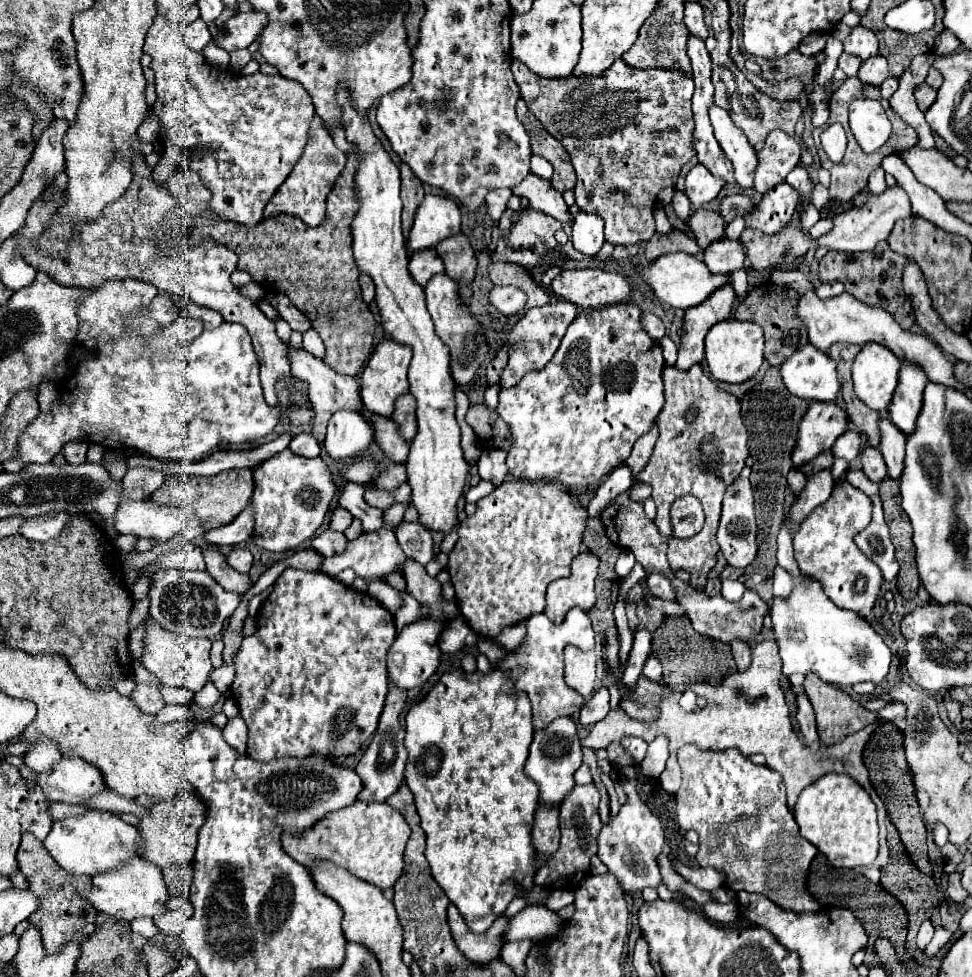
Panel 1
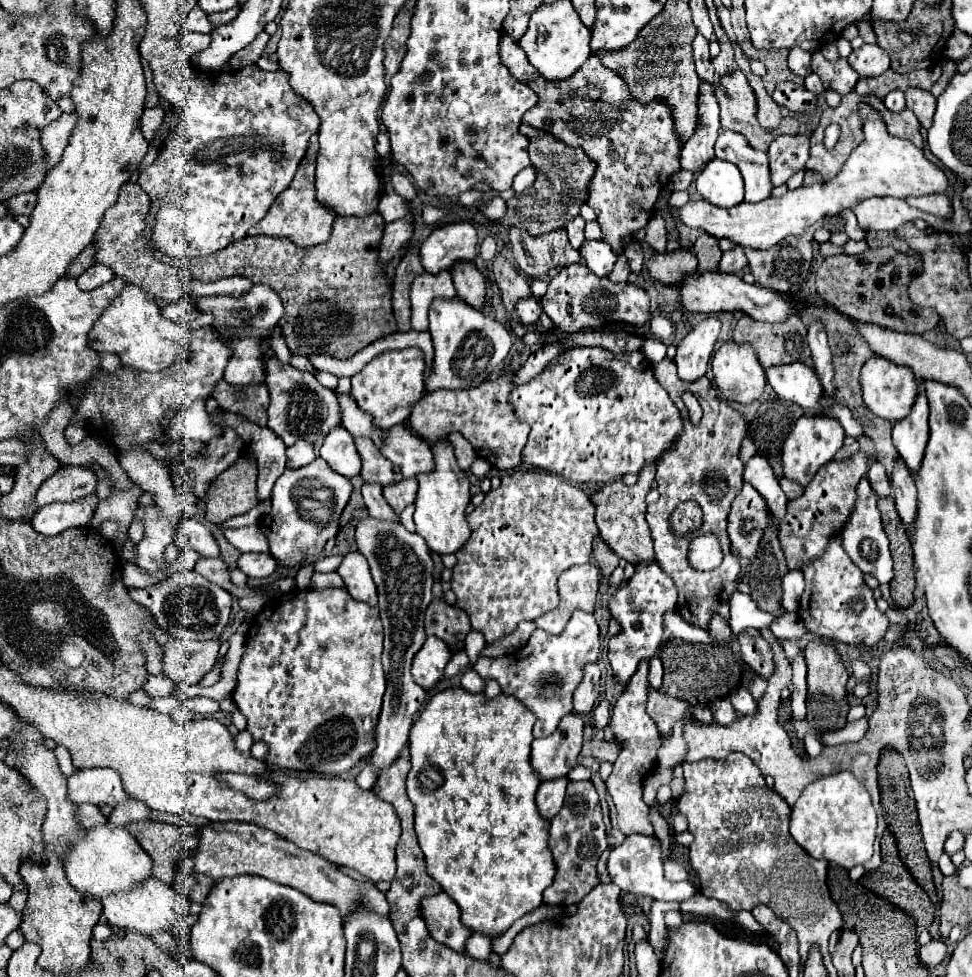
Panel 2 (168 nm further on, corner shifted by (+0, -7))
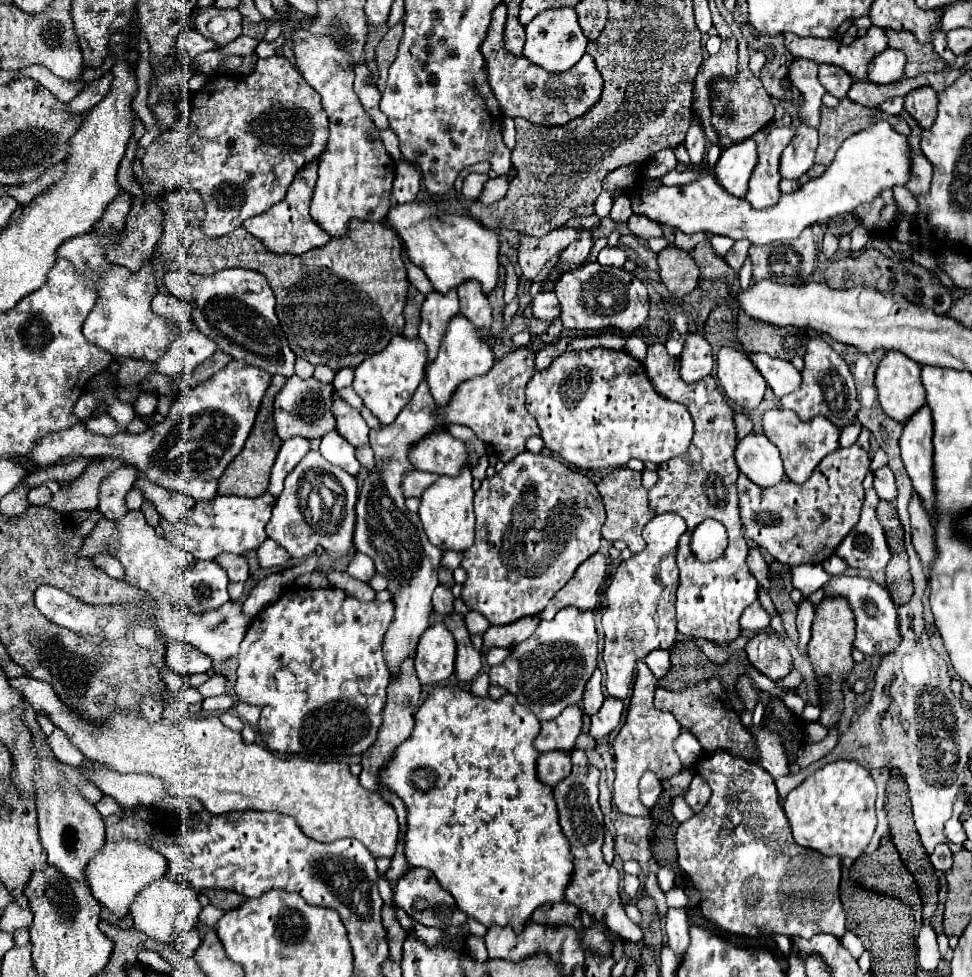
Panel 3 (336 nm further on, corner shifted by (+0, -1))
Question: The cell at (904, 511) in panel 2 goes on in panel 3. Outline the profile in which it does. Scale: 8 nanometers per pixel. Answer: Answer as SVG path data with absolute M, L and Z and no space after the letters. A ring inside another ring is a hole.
M912 496L910 498L910 536L914 550L918 552L922 566L930 568L930 560L934 560L934 528L932 528L932 518L926 512L922 498Z

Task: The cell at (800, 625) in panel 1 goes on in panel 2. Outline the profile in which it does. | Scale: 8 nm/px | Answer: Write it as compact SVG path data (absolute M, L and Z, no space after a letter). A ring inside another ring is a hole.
M754 454L746 464L744 464L744 482L752 484L766 500L772 510L772 514L780 520L786 514L786 504L788 498L782 492L778 478L774 474L774 468L770 466L768 458L762 454Z

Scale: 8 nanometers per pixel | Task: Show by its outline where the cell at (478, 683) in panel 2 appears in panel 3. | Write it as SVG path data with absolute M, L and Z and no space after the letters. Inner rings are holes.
M480 674L480 676L476 676L476 678L472 680L470 690L472 690L474 694L478 694L478 696L486 696L486 694L488 694L488 686L490 686L488 674Z

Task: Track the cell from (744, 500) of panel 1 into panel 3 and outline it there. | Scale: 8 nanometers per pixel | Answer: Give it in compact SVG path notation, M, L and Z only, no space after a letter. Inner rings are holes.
M860 446L838 448L838 452L826 456L814 470L814 476L804 484L782 484L772 488L760 488L740 474L738 478L738 502L740 518L746 536L762 550L788 566L822 564L834 554L838 544L846 538L850 528L858 522L864 502L862 480L870 470L870 456Z

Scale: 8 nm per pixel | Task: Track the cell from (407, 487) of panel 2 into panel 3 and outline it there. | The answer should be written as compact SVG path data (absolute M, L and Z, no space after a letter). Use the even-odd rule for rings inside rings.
M418 470L406 472L404 478L402 478L402 494L404 494L404 498L420 496L434 480L438 480L438 476L430 474L430 472L418 472Z

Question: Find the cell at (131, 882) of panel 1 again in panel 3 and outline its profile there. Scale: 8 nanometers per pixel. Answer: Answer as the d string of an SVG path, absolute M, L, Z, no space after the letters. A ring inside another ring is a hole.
M160 878L160 880L154 880L152 884L148 884L142 892L138 892L138 896L134 898L134 902L128 908L128 914L132 916L136 930L148 934L156 942L168 942L172 934L192 930L198 922L200 910L202 908L196 900L196 892L190 886L180 886L174 880Z

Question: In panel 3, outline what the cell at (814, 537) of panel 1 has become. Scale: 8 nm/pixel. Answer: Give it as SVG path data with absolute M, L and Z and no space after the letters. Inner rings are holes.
M830 576L830 580L822 586L826 598L844 598L854 616L856 616L854 648L864 654L888 654L898 646L898 614L896 604L892 602L886 588L876 584L870 578L860 576Z

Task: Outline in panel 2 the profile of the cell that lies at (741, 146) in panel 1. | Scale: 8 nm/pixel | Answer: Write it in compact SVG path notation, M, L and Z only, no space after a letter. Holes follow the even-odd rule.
M722 130L716 140L716 158L734 162L742 178L746 182L746 202L760 202L770 198L772 182L770 182L770 168L768 168L768 154L754 150L742 134L732 130Z

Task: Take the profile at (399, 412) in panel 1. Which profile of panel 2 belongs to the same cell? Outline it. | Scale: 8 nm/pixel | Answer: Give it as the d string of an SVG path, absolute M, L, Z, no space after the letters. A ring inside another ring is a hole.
M514 372L500 376L496 382L482 382L470 390L436 390L424 394L418 404L412 406L408 422L430 442L442 440L450 432L460 432L476 450L478 456L486 458L496 470L512 470L522 462L522 448L526 444L530 426L514 416L510 410L510 392L514 390Z

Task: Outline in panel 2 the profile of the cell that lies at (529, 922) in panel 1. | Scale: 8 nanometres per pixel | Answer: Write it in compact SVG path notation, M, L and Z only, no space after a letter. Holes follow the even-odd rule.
M474 932L474 934L468 938L468 942L466 942L466 950L464 950L464 952L466 952L470 958L486 960L486 958L488 958L488 954L492 954L490 944L492 944L492 938L488 938L488 936L484 936L484 934Z

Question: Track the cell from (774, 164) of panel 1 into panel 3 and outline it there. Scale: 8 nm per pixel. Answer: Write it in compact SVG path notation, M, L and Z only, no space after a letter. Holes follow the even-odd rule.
M800 122L796 128L794 138L784 148L780 158L780 176L794 180L802 174L806 174L814 164L814 154L818 148L818 128L814 128L808 122Z

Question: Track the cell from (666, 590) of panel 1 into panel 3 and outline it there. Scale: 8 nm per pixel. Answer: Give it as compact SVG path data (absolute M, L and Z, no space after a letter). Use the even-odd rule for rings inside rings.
M674 514L654 516L644 526L646 548L640 554L632 554L620 564L606 590L606 608L602 616L604 628L604 664L606 664L606 690L610 696L624 700L628 696L636 664L644 660L652 650L668 650L676 638L674 600L678 588L678 568L674 560L674 548L678 538L686 532L682 518Z

